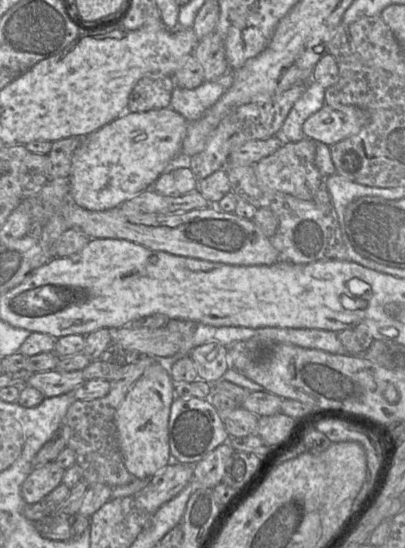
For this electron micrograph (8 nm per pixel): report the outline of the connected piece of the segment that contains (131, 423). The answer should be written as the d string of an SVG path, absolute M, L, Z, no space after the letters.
M162 360L149 366L134 383L116 410L117 441L126 469L135 478L150 479L171 462L169 416L175 383Z

